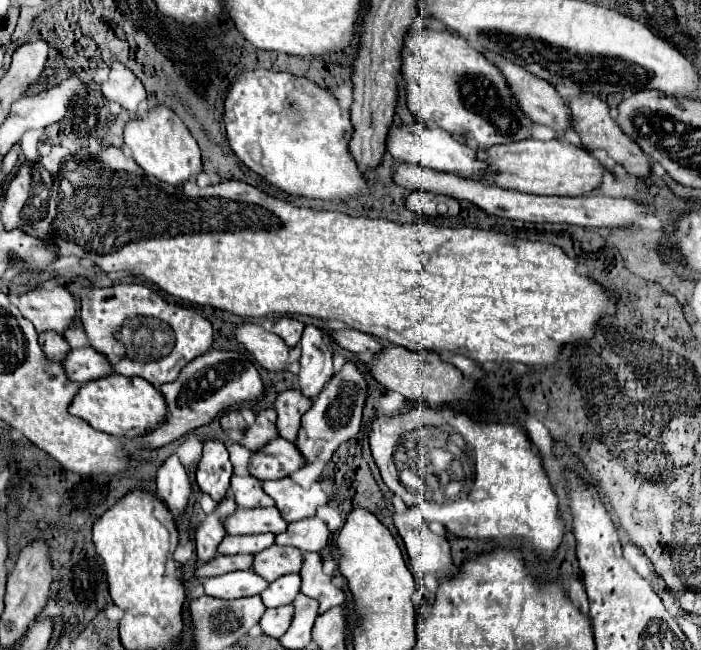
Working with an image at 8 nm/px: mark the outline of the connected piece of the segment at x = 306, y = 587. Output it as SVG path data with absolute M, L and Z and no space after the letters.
M303 553L303 565L299 575L301 575L301 593L319 601L319 615L329 611L331 607L343 605L345 595L331 583L331 577L323 573L319 553Z

